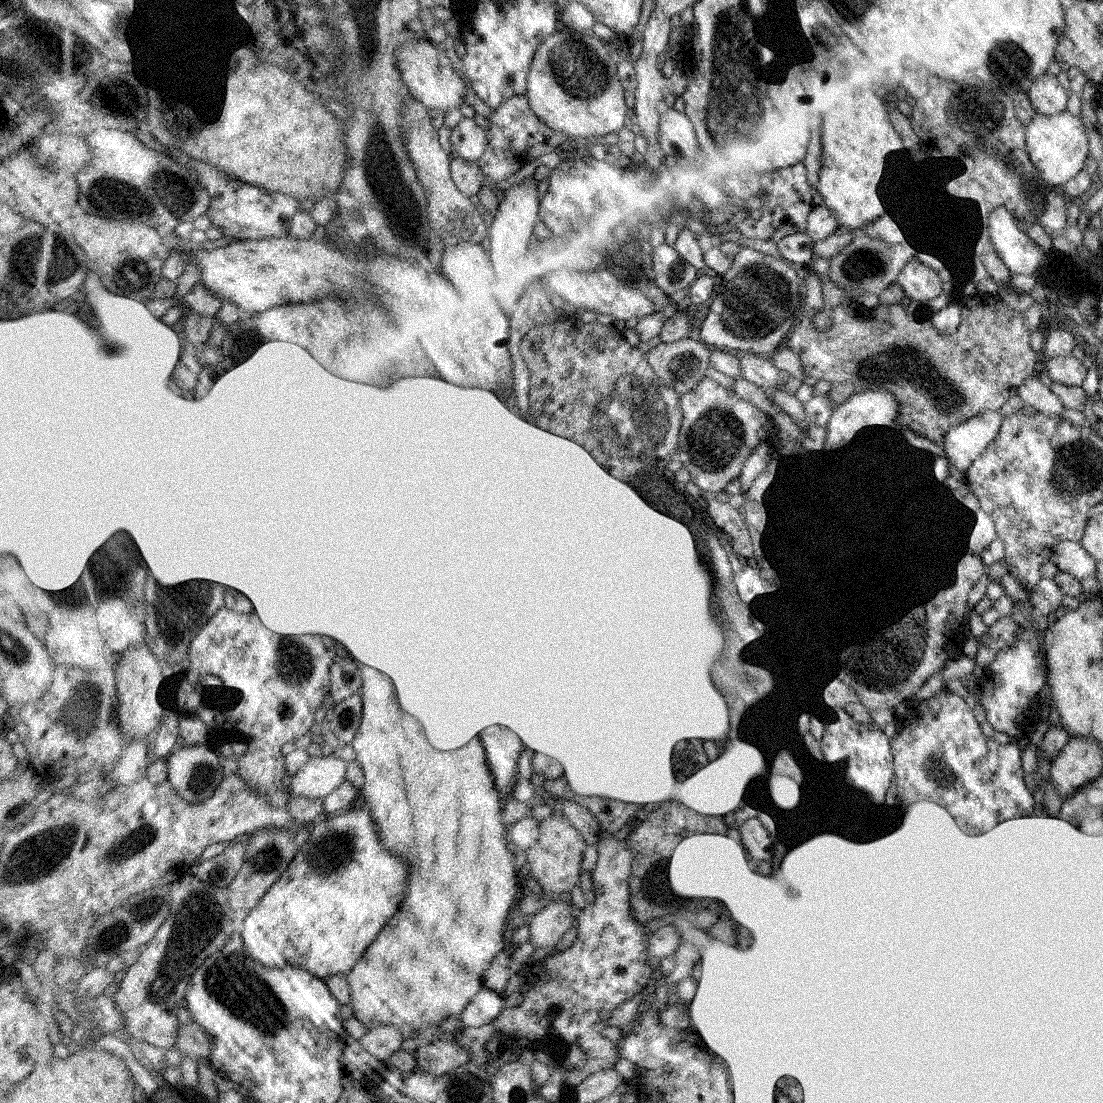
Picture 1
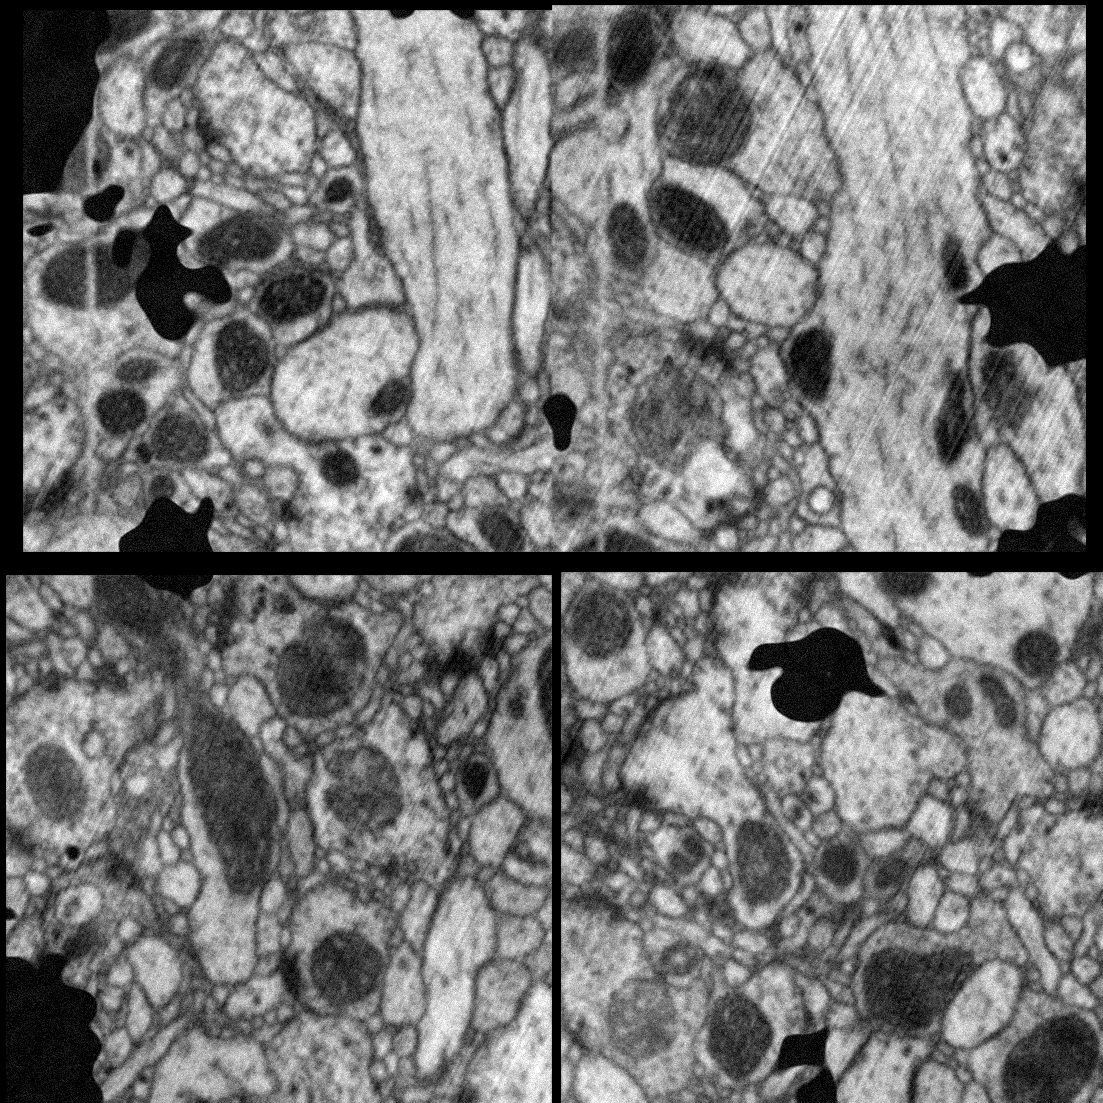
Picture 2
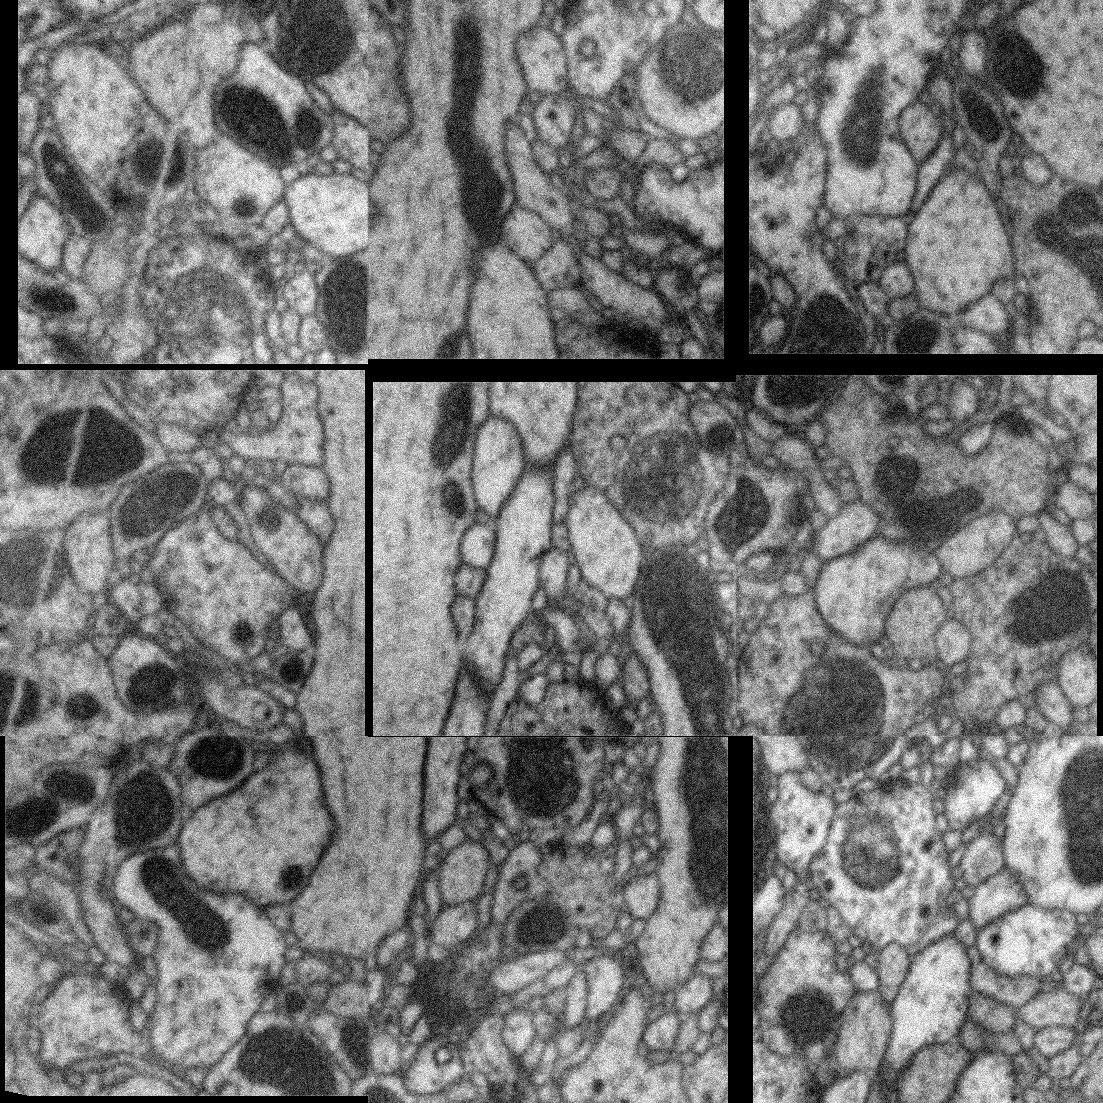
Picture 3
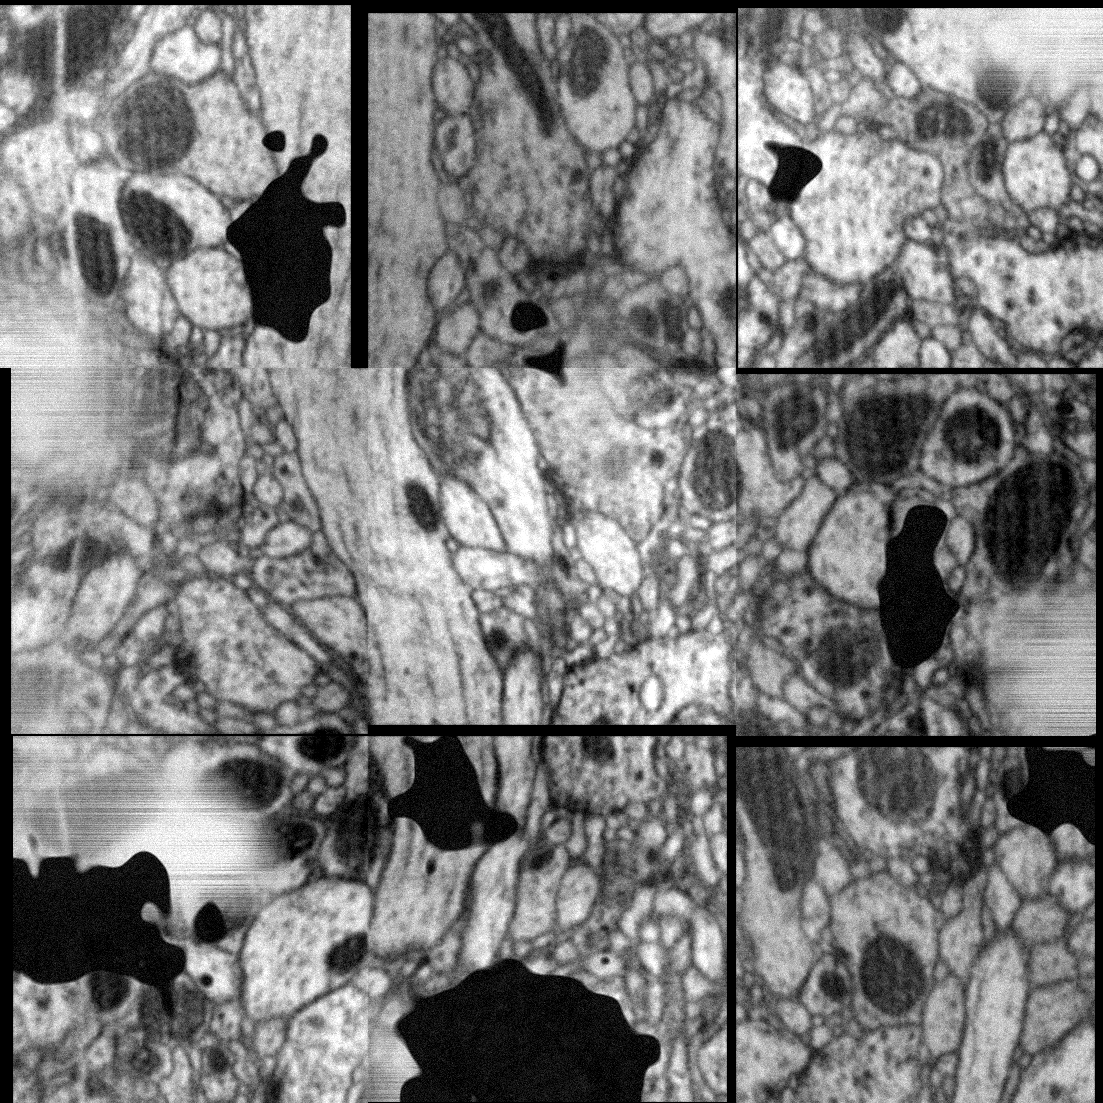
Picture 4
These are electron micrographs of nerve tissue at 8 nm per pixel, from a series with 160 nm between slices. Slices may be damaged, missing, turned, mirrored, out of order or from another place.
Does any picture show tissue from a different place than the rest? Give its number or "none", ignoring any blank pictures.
none

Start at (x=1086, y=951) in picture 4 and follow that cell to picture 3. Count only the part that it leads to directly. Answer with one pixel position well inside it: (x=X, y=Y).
(x=1057, y=1008)

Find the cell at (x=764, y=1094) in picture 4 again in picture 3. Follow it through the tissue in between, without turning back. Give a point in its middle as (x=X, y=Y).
(x=614, y=1077)

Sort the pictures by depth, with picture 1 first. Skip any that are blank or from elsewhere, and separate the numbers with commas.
1, 3, 2, 4

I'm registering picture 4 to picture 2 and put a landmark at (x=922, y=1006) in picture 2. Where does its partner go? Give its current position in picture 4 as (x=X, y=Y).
(x=900, y=448)

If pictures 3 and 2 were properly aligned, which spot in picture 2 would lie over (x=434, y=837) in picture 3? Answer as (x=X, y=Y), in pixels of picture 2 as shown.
(x=535, y=311)

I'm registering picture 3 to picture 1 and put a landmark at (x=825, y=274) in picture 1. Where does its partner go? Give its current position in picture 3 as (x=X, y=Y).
(x=896, y=338)

